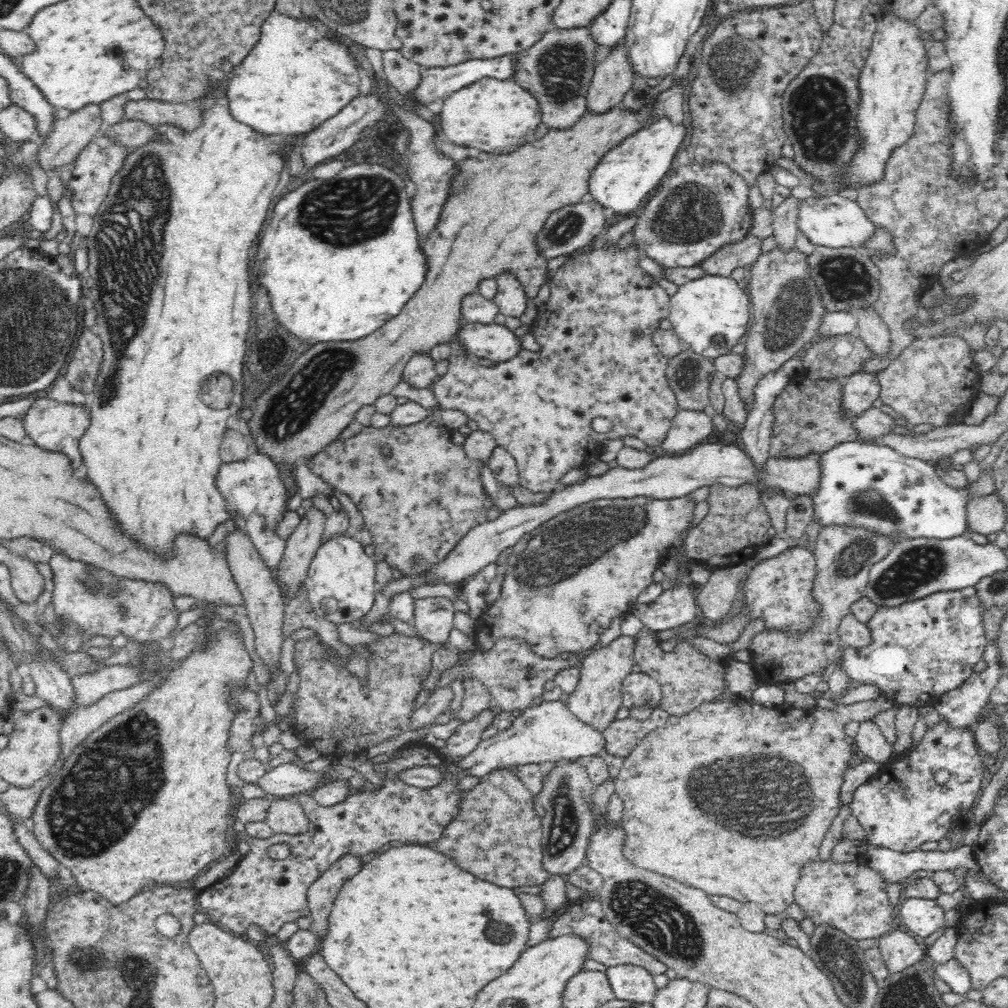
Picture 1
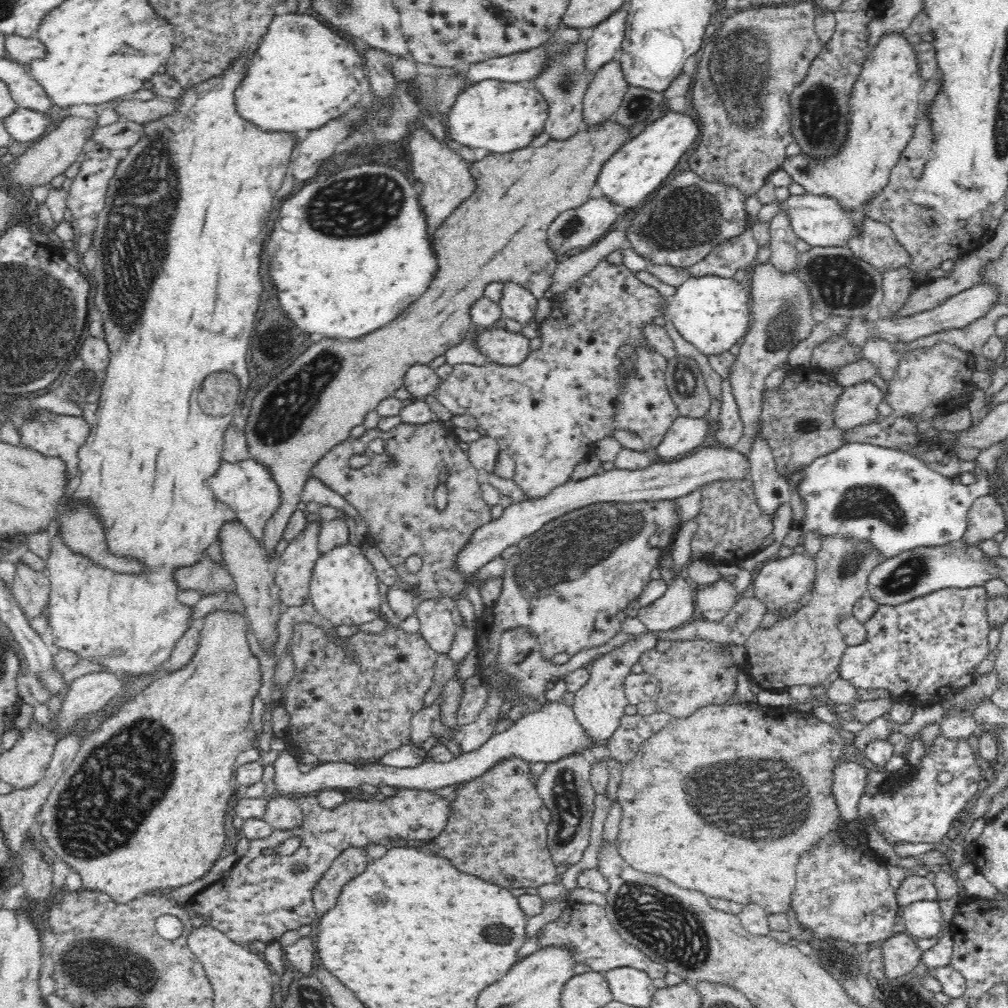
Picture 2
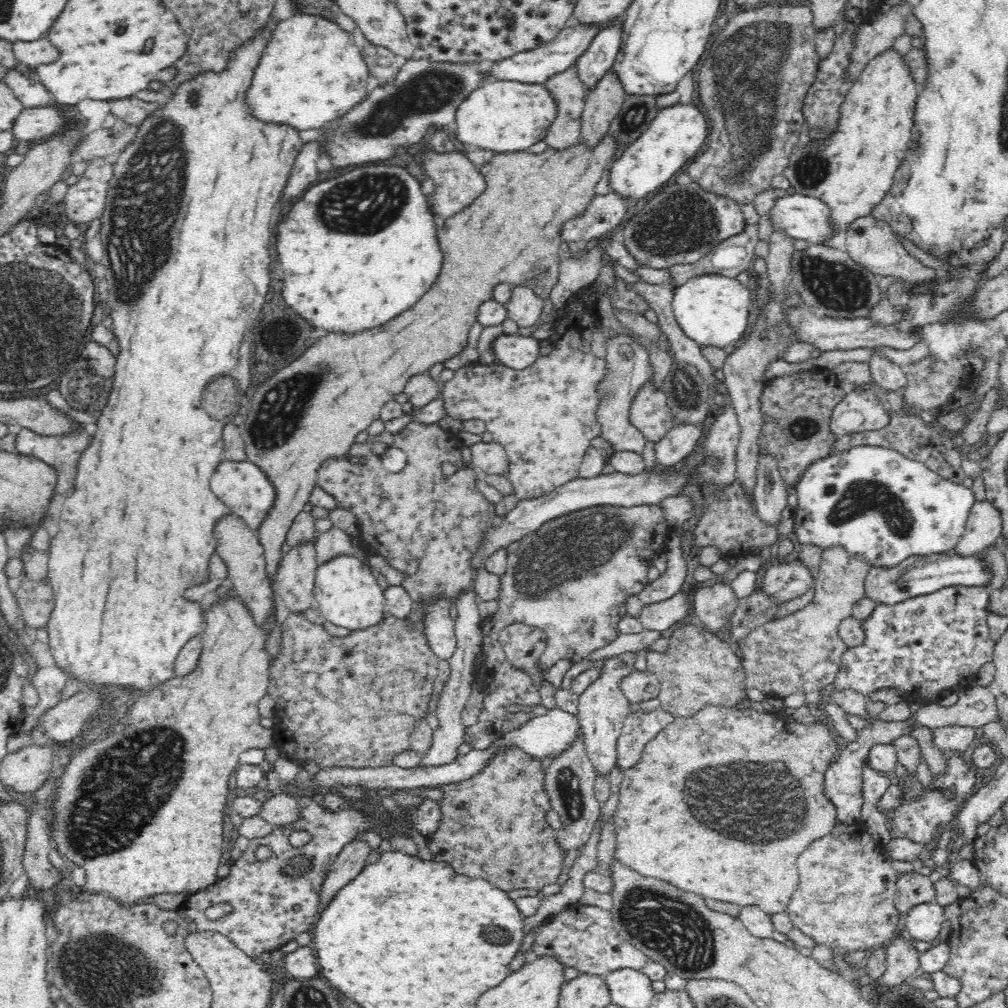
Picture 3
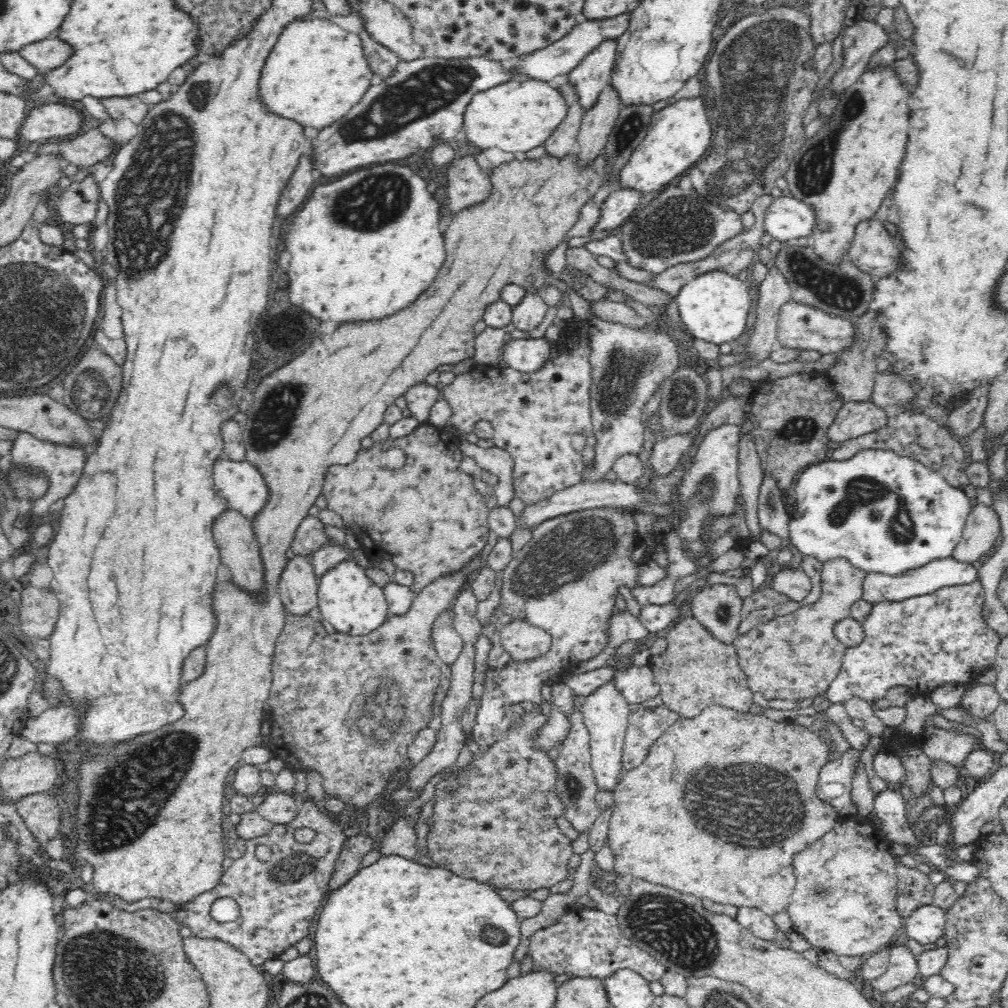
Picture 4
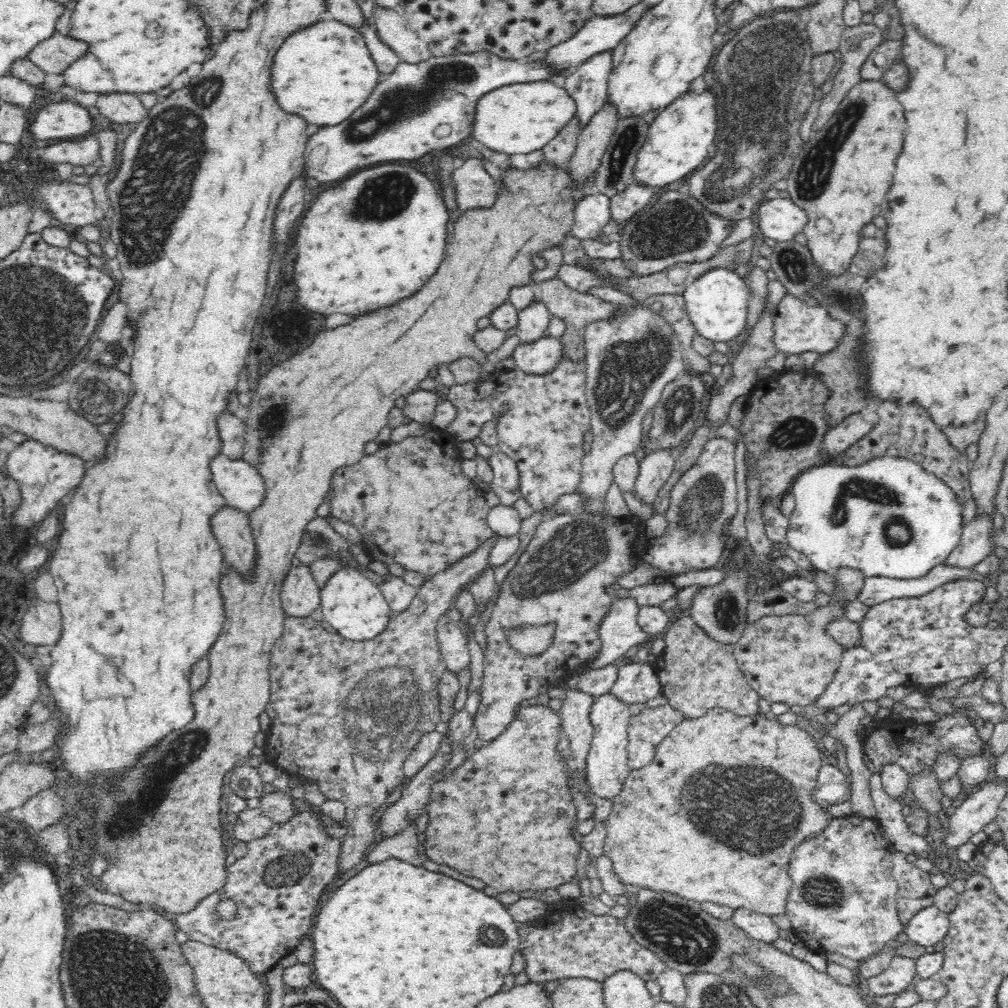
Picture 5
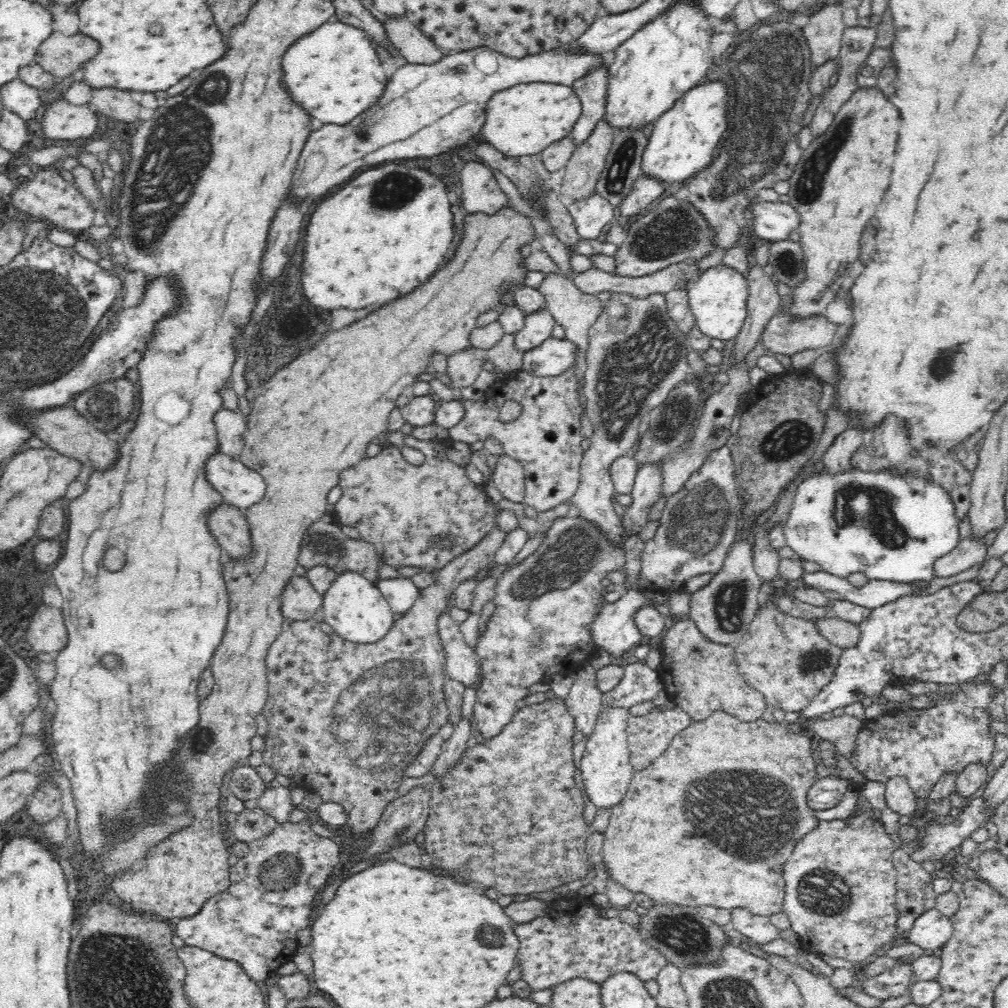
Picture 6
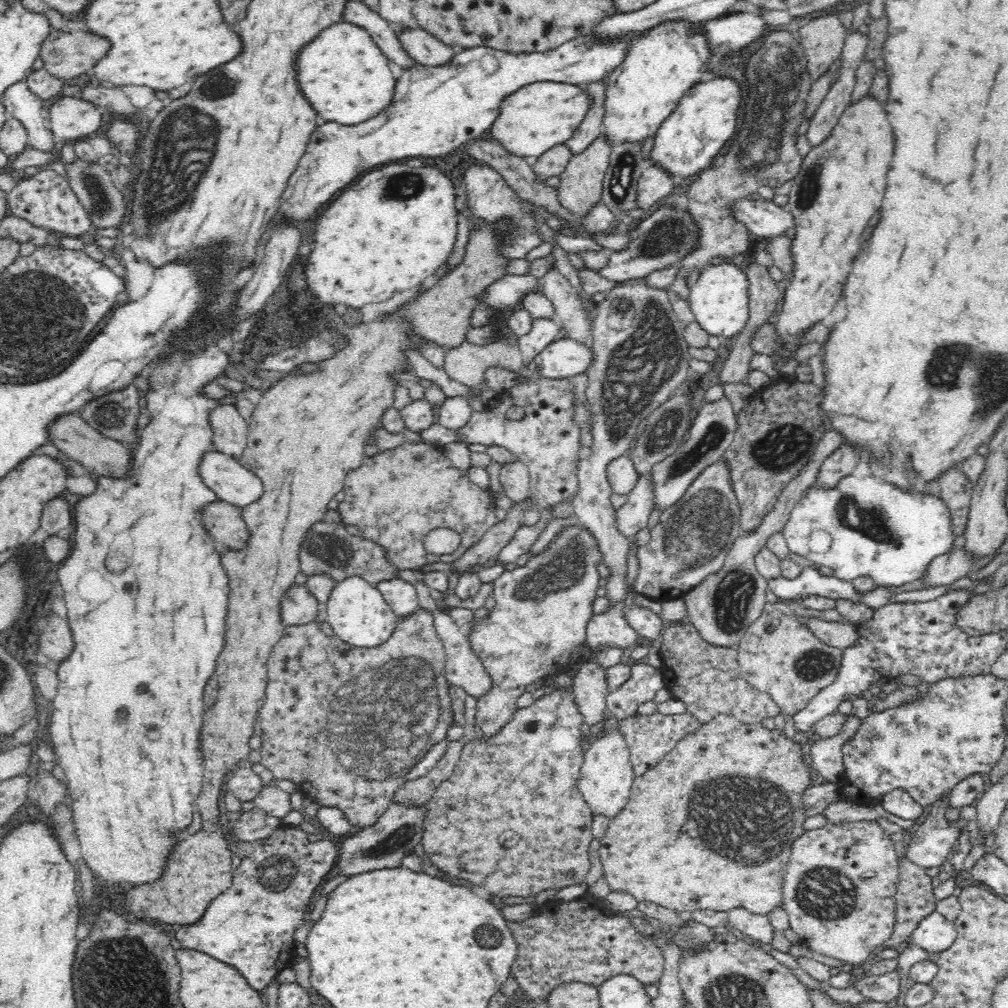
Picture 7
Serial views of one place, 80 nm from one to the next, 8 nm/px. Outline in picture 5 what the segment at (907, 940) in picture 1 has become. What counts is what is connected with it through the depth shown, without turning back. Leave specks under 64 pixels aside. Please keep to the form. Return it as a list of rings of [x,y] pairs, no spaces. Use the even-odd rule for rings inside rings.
[[[893,955],[890,966],[879,974],[867,979],[870,991],[875,996],[899,994],[913,987],[917,980],[916,963],[907,956]]]

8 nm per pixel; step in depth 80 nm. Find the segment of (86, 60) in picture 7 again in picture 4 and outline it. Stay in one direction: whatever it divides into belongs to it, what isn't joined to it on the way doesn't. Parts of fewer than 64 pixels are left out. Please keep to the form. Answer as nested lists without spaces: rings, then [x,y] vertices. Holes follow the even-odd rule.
[[[54,36],[24,45],[22,50],[18,50],[18,55],[23,57],[28,64],[32,64],[40,73],[62,66],[70,54],[72,54],[70,46],[60,43]]]

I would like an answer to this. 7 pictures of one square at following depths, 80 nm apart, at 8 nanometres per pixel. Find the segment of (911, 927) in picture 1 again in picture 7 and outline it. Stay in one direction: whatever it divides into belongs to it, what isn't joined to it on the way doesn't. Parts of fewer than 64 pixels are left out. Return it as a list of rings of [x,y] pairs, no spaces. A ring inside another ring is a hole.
[[[934,910],[916,925],[909,943],[928,953],[939,953],[951,945],[956,935],[953,922]]]

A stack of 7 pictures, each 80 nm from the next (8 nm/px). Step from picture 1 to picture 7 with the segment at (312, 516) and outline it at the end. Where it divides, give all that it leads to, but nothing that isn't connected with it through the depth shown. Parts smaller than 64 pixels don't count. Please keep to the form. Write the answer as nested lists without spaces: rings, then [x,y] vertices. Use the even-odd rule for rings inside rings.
[[[292,584],[281,599],[281,617],[285,625],[301,625],[314,621],[318,598],[304,584]]]

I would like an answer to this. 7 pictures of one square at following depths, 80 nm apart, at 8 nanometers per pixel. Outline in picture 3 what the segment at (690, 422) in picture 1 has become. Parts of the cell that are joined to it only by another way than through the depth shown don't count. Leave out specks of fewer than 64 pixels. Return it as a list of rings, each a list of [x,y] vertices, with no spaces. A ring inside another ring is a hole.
[[[676,423],[657,443],[655,443],[655,460],[664,468],[682,463],[698,442],[702,440],[702,424]]]

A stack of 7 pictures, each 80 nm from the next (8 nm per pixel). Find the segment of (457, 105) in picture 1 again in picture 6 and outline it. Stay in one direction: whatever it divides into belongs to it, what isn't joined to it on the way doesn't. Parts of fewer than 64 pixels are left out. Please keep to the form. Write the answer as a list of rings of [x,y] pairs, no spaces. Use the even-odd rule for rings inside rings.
[[[522,83],[493,92],[487,101],[486,116],[477,136],[512,157],[541,153],[546,145],[570,134],[582,112],[573,90],[562,84]]]

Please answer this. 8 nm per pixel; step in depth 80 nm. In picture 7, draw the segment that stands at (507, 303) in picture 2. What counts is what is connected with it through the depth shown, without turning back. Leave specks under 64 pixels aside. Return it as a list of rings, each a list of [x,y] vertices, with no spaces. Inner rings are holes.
[[[532,318],[532,328],[530,332],[517,336],[517,347],[522,353],[524,365],[519,371],[520,378],[530,375],[527,368],[529,360],[538,354],[549,342],[552,342],[558,336],[561,330],[555,318]]]

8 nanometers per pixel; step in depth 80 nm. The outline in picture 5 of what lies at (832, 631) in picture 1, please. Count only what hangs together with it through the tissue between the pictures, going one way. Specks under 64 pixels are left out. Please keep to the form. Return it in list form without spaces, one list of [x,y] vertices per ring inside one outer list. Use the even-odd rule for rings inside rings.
[[[838,567],[826,573],[834,585],[826,606],[813,608],[807,615],[761,618],[760,622],[748,625],[742,631],[740,640],[732,644],[741,674],[752,690],[769,703],[781,702],[803,707],[815,703],[840,667],[846,647],[830,635],[828,628],[833,620],[844,617],[846,604],[860,597],[867,576],[850,567]]]

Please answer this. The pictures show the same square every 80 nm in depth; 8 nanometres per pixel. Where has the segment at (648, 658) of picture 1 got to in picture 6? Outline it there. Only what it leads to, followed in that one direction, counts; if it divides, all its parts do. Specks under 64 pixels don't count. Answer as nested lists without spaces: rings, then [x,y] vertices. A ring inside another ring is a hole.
[[[676,619],[663,632],[660,645],[663,656],[657,668],[669,700],[680,707],[692,720],[699,722],[712,712],[722,710],[738,720],[758,720],[767,709],[766,698],[749,686],[738,672],[734,645],[723,645],[706,639],[691,619]]]

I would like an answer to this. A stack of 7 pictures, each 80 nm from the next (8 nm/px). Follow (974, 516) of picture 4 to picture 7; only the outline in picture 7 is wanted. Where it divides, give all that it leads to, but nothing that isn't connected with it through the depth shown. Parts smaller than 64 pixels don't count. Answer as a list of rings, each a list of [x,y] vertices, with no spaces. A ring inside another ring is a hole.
[[[965,546],[956,548],[946,555],[938,556],[929,566],[929,572],[924,578],[926,587],[952,585],[973,570],[977,562]]]

